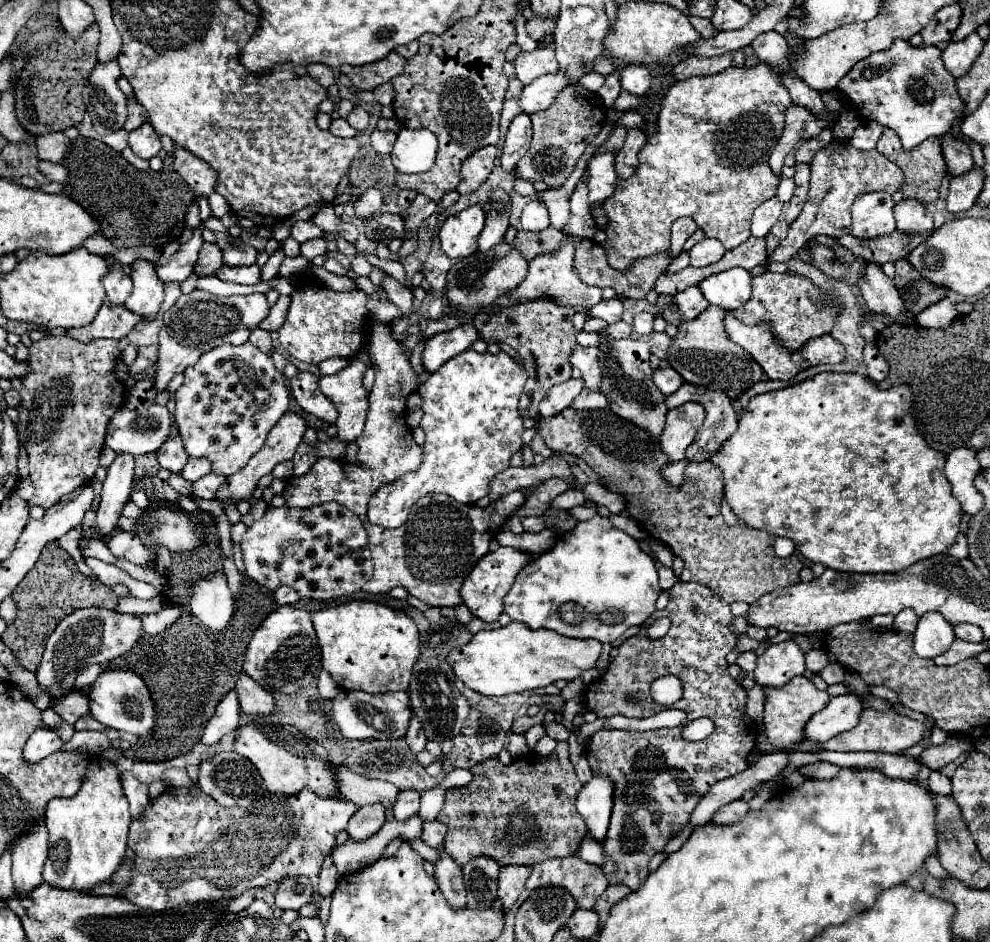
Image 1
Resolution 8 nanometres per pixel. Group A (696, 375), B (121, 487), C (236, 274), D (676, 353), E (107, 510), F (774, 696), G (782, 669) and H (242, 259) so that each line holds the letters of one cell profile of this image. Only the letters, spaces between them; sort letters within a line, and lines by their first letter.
A D
B E
C
F
G
H

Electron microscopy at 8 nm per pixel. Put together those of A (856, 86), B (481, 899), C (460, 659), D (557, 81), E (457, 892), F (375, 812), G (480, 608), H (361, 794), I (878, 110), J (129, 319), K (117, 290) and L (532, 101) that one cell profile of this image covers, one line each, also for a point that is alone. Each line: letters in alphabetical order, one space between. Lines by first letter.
A I
B
C
D L
E
F
G
H
J
K

